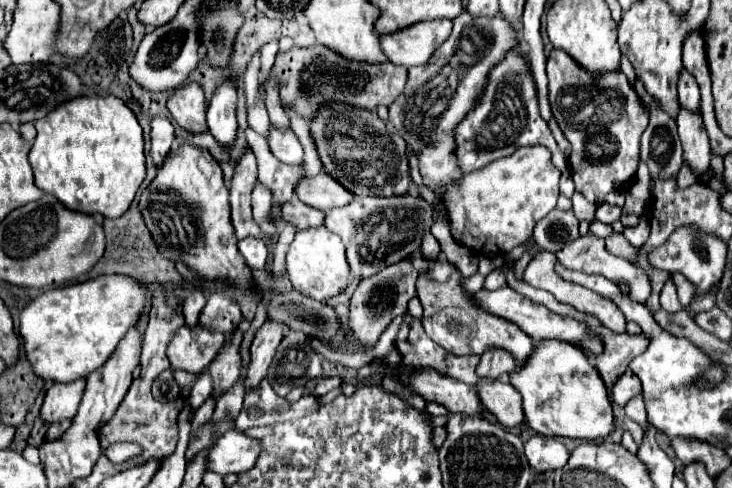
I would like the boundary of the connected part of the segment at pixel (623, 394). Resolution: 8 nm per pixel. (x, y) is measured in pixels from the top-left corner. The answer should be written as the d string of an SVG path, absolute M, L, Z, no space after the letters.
M626 370L624 374L618 376L618 380L616 380L614 386L612 386L612 400L614 400L614 404L618 404L618 406L626 406L626 402L628 402L632 396L640 394L640 392L642 392L642 390L640 390L640 380L636 380L636 374L634 374L634 372Z

